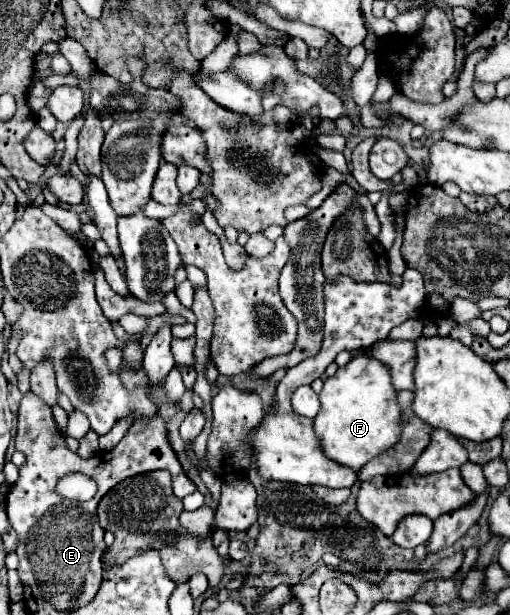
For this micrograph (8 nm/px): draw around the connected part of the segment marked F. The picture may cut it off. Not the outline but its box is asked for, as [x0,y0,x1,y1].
[314,356,402,470]

